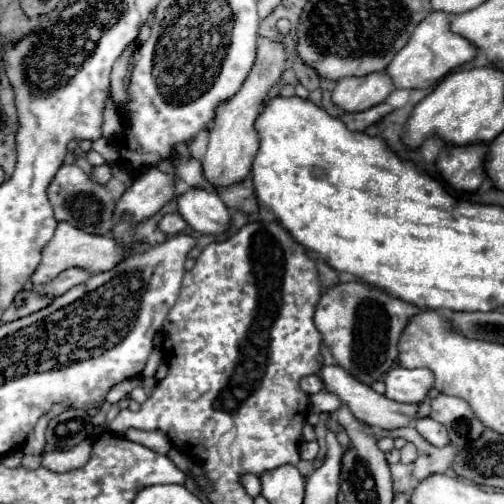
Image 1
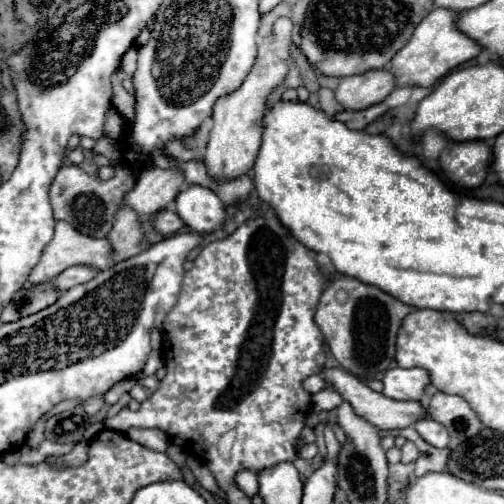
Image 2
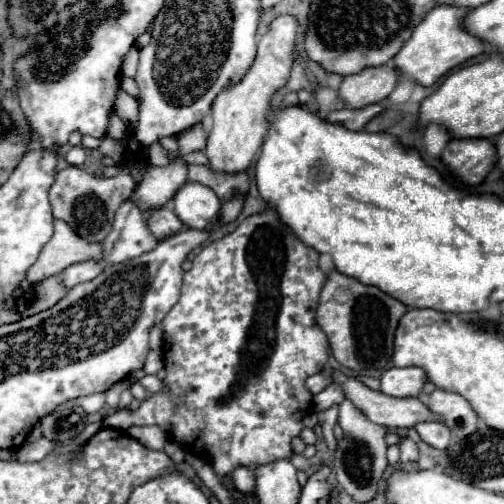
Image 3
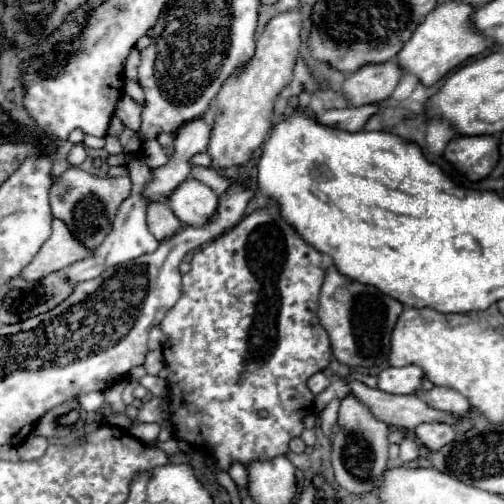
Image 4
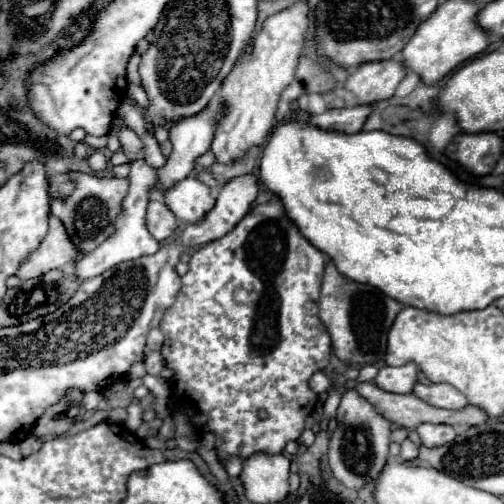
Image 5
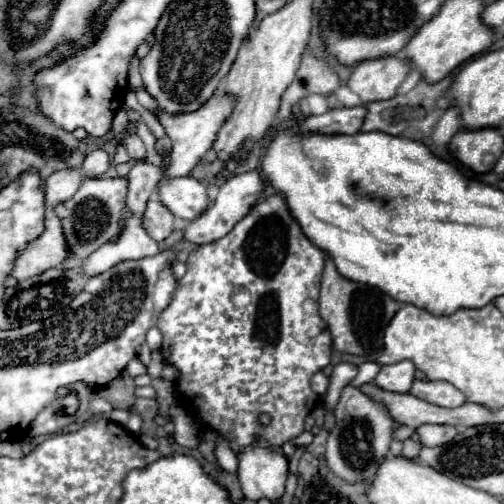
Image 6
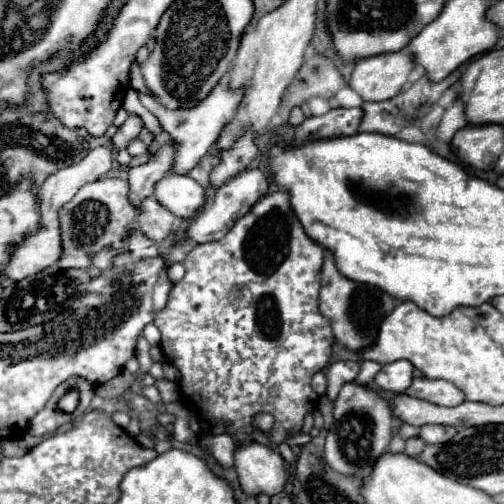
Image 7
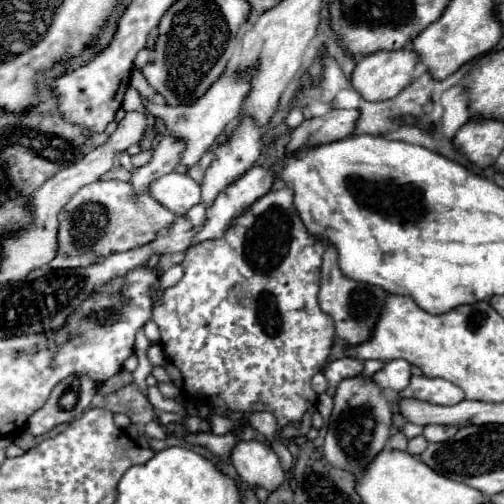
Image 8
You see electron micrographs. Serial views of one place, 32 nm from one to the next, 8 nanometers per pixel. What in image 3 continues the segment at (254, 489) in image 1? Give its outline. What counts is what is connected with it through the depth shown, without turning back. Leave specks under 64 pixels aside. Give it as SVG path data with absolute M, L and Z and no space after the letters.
M244 466L234 468L230 476L232 476L232 480L234 480L234 486L236 486L240 492L252 494L252 490L254 490L254 474L252 474L250 468L244 468Z

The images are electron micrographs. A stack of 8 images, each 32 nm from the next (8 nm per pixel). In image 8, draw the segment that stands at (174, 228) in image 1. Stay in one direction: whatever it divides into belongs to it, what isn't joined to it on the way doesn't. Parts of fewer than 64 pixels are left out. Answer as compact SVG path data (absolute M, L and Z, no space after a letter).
M98 180L82 186L60 210L58 250L50 268L80 268L94 264L100 256L134 248L138 242L150 242L158 230L174 220L174 214L146 192L136 192L130 182Z

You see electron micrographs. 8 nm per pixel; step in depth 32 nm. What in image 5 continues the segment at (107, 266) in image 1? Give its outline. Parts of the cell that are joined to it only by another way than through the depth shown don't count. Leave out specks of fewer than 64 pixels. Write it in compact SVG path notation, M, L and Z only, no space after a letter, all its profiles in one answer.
M50 214L48 236L44 236L44 240L40 242L36 252L28 254L28 260L24 260L24 264L20 264L20 268L16 270L16 276L20 280L38 278L38 276L46 274L48 270L64 268L66 264L70 264L78 258L80 258L80 252L70 242L70 238L64 230L64 224L56 216Z

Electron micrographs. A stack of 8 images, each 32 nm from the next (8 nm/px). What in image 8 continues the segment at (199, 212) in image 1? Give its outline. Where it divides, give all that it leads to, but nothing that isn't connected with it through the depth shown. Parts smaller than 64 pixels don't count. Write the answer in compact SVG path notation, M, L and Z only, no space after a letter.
M170 172L150 182L150 194L174 214L184 214L200 200L200 186L184 172Z

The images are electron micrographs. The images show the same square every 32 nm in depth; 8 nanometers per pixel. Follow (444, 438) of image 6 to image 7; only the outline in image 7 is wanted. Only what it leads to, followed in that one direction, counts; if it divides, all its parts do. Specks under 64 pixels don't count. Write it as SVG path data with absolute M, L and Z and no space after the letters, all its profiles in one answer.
M426 424L420 430L420 438L426 444L444 444L444 442L452 440L454 434L456 434L454 426L432 426L432 424Z

